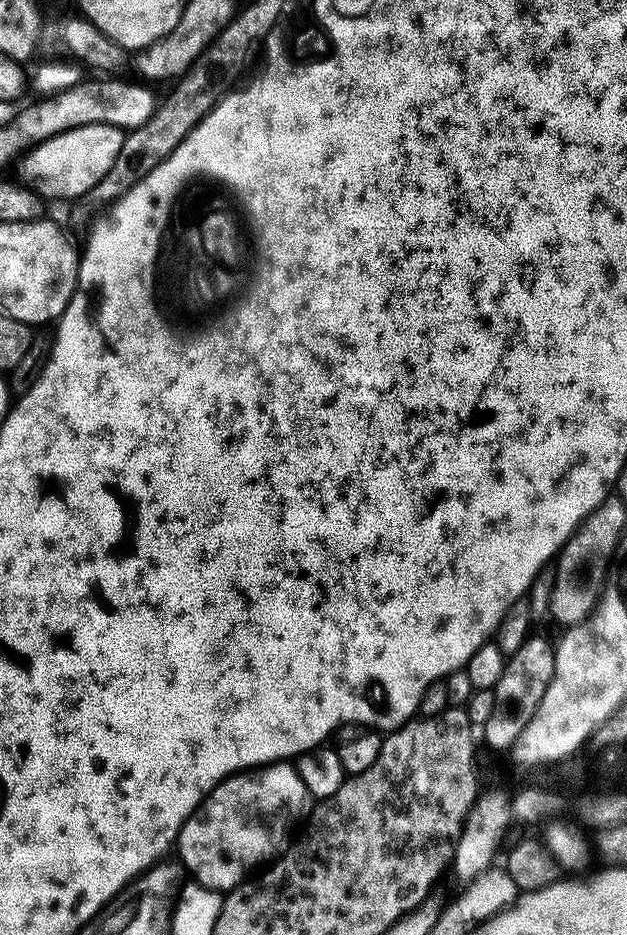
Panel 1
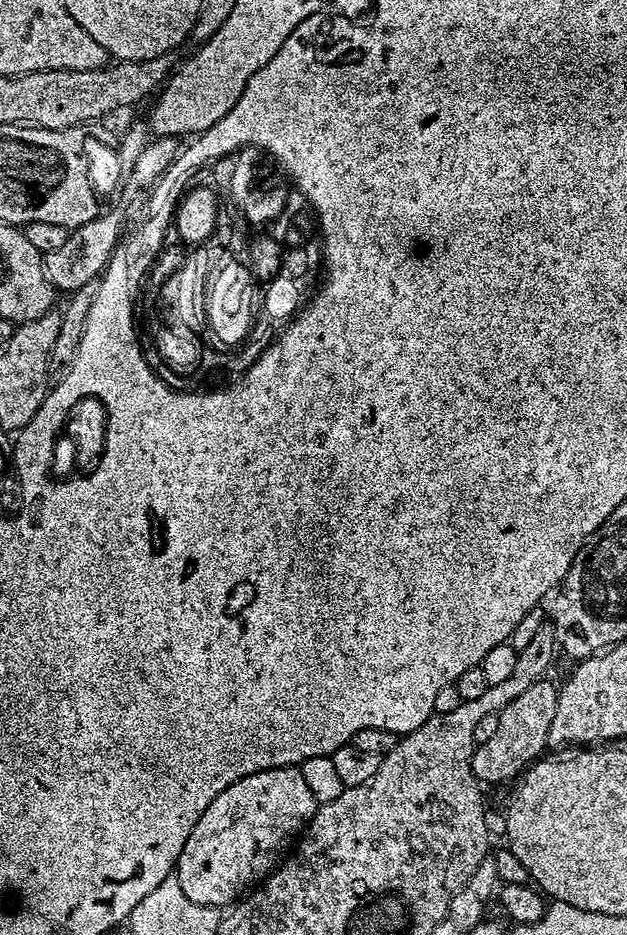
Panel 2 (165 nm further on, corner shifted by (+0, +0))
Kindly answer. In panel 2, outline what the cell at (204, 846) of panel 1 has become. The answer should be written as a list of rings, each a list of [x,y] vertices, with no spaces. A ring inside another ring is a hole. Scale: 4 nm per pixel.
[[[296,766],[263,768],[261,772],[243,776],[233,784],[228,784],[226,790],[222,790],[218,798],[206,806],[202,818],[198,818],[190,830],[186,844],[182,846],[182,854],[176,860],[174,879],[182,886],[182,894],[186,894],[190,902],[213,906],[231,905],[253,883],[252,879],[256,879],[256,882],[263,881],[277,867],[281,859],[280,851],[287,846],[288,839],[290,844],[306,822],[312,819],[317,807],[314,794],[310,794],[310,786],[306,786],[300,769]]]

